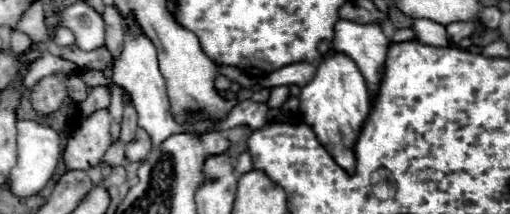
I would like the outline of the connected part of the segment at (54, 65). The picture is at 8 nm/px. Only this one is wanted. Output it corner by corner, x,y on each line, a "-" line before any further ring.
43,50
41,58
39,58
39,60
35,60
35,62
29,66
29,70
27,70
27,74
23,76
21,84
23,84
27,90
31,90
39,78
49,76
49,74
55,74
55,72
77,74
77,66
75,66
73,62
69,62
69,60
57,58
57,56
49,54
47,50

